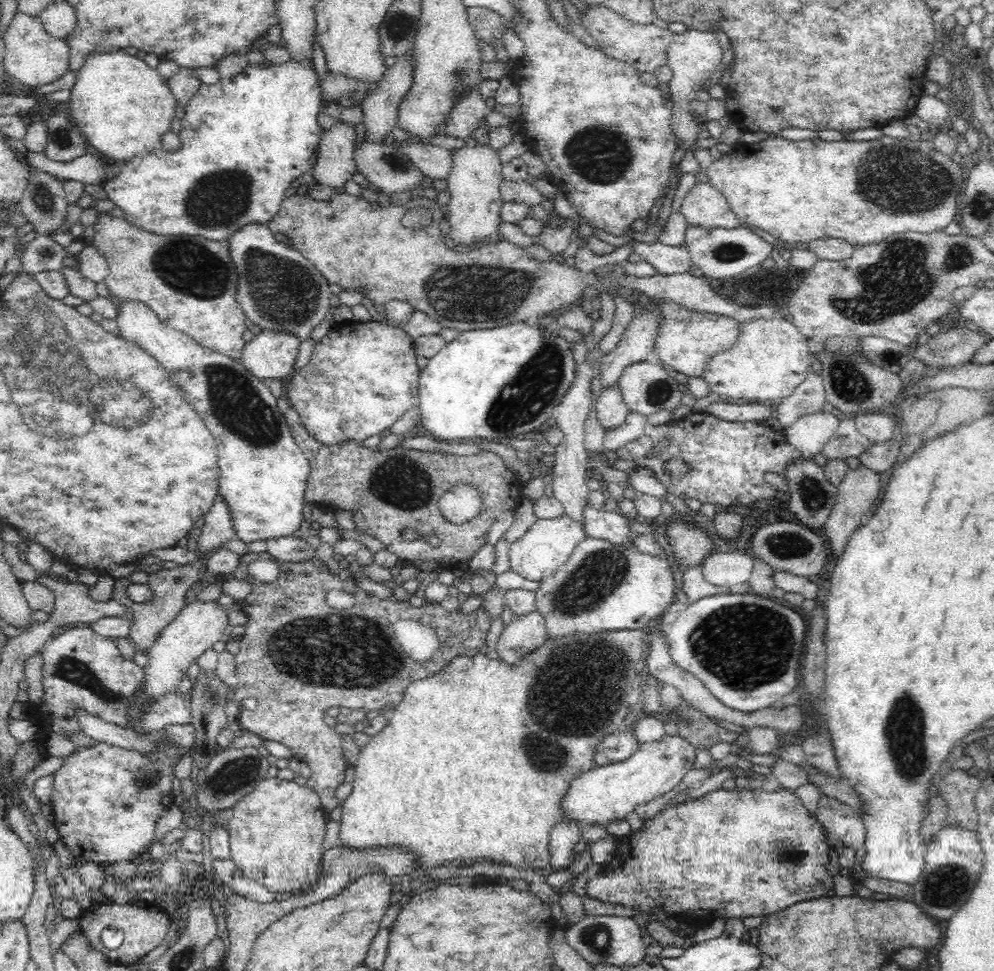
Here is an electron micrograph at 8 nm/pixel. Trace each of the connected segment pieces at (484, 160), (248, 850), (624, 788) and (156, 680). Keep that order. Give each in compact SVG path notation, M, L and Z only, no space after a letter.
M464 146L454 154L454 168L450 168L447 175L447 186L450 192L450 201L446 206L447 220L450 222L448 239L453 244L474 246L478 240L495 239L498 237L500 222L500 208L503 200L500 190L503 180L503 166L494 154L494 148L484 146Z
M268 778L254 787L250 794L240 798L230 809L226 827L230 841L230 858L240 874L264 885L270 892L303 892L316 884L323 857L322 843L327 828L326 815L320 797L306 785L298 786L294 780Z
M665 734L657 741L642 743L634 751L634 754L631 754L627 759L623 759L622 762L607 763L576 776L572 780L571 786L567 788L557 803L559 814L561 814L559 822L562 823L563 820L565 824L574 824L580 829L588 826L588 824L600 824L600 826L606 828L608 823L624 819L630 812L633 812L634 807L638 804L646 804L678 786L687 772L697 767L695 760L696 748L678 734Z
M190 599L189 602L163 628L152 649L148 652L149 661L143 666L145 671L144 690L136 698L136 711L150 697L154 699L166 691L177 692L178 684L188 672L190 664L196 662L204 652L214 648L214 644L225 640L231 628L228 623L229 606L220 606L216 599L200 601Z

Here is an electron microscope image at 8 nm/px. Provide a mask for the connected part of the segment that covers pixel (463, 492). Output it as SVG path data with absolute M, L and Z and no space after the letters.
M467 484L454 485L438 502L441 514L452 524L466 523L482 510L480 495Z

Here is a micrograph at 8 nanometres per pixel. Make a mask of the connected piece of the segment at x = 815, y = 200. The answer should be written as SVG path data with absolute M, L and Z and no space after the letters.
M772 135L770 138L758 143L736 144L731 153L724 154L718 161L714 161L706 170L708 183L713 186L727 200L730 209L736 213L740 222L746 222L750 226L757 226L764 232L769 232L775 238L784 243L806 243L812 240L841 238L851 245L868 245L872 242L882 242L882 239L902 234L904 232L918 232L922 234L943 230L950 222L958 219L958 198L960 198L960 186L964 184L960 165L953 162L950 156L942 154L933 144L933 141L913 140L906 138L893 138L882 135L871 141L824 141L818 138L802 141L790 141L781 136Z

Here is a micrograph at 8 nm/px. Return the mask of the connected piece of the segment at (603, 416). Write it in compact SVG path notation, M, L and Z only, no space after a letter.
M618 382L602 390L595 409L597 419L606 431L619 427L631 413L626 404L623 404L622 396L619 396Z

